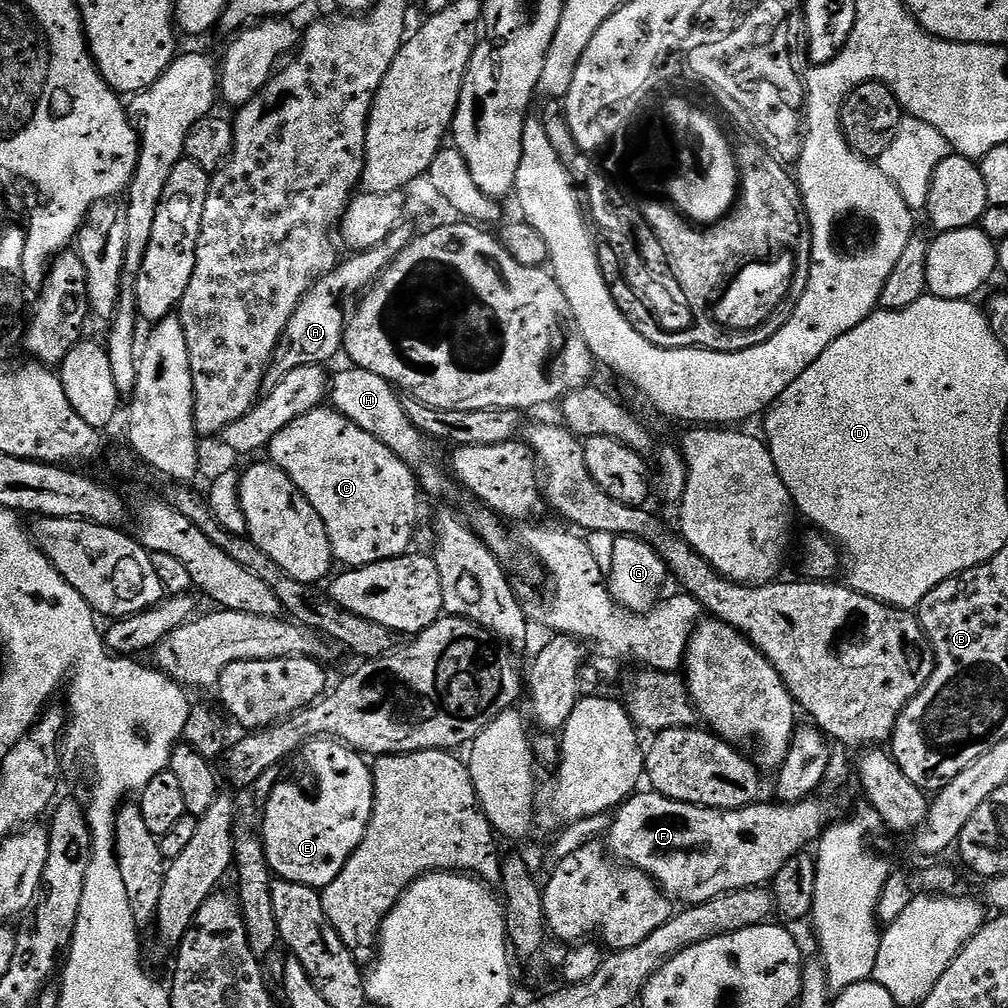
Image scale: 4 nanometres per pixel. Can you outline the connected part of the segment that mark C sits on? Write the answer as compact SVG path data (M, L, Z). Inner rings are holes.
M321 406L315 408L310 414L302 414L302 418L290 422L290 426L286 426L278 434L274 434L272 443L268 445L266 452L267 455L272 455L269 456L271 463L275 464L277 468L281 468L289 476L297 490L308 499L310 506L314 506L314 510L322 518L322 522L328 531L328 537L332 542L333 555L339 563L341 560L344 566L348 568L361 568L362 566L370 566L374 562L382 562L386 558L403 556L413 547L412 539L416 536L416 519L420 516L420 498L422 499L422 491L417 483L416 474L410 465L391 452L378 438L373 434L368 434L366 430L360 429L354 421L336 411L334 407Z

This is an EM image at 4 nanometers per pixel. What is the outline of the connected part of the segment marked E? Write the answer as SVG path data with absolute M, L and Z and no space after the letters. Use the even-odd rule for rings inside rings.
M311 740L302 750L303 756L309 774L316 779L316 797L307 796L296 784L281 782L270 795L268 803L263 805L262 839L273 873L279 879L323 890L330 886L330 882L334 882L334 878L338 878L338 874L342 874L346 862L354 854L354 850L358 850L372 817L376 790L369 761L355 748L349 748L339 740Z

